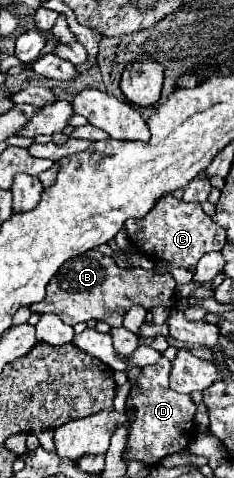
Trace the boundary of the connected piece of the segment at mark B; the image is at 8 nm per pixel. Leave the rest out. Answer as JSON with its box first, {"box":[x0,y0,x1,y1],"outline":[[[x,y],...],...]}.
{"box":[31,250,177,326],"outline":[[[87,250],[85,254],[71,258],[61,266],[61,270],[57,270],[47,286],[45,300],[33,304],[31,310],[51,312],[69,326],[89,320],[107,322],[109,326],[121,326],[123,316],[131,306],[143,306],[145,310],[151,310],[155,306],[173,308],[175,286],[177,282],[169,272],[157,274],[143,268],[119,268],[111,256],[99,250]]]}

